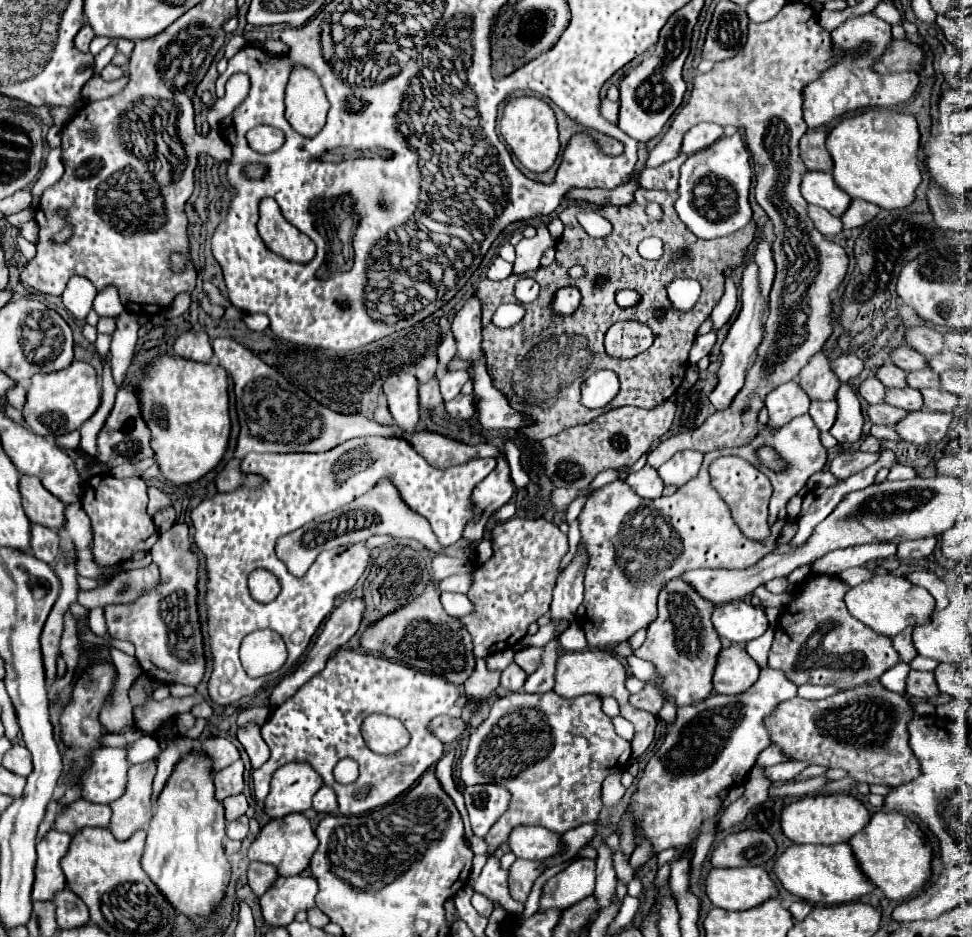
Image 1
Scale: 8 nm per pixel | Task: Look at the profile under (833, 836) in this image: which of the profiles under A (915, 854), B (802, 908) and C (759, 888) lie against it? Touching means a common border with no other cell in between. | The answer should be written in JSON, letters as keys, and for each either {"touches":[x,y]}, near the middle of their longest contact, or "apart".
{"A":{"touches":[861,828]},"B":"apart","C":"apart"}

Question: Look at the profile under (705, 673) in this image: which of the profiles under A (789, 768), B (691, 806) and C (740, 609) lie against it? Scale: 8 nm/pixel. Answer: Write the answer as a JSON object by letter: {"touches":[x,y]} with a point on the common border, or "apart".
{"A":"apart","B":{"touches":[693,703]},"C":{"touches":[713,624]}}

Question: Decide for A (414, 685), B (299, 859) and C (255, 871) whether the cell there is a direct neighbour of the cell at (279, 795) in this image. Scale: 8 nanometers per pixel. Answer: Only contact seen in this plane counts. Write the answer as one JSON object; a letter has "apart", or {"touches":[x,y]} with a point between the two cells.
{"A":{"touches":[288,763]},"B":{"touches":[287,814]},"C":"apart"}

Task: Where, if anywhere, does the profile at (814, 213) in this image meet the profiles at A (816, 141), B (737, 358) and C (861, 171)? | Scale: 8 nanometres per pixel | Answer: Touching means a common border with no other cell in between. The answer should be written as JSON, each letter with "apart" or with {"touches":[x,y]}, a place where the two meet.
{"A":"apart","B":"apart","C":"apart"}

